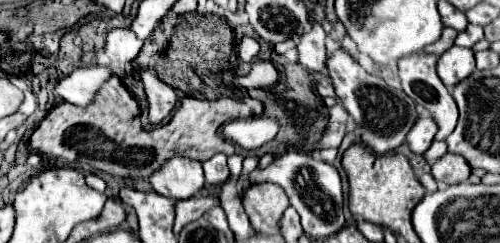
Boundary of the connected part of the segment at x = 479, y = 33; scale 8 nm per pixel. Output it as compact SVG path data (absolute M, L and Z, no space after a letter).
M467 25L465 31L461 31L455 39L455 45L461 45L461 47L473 47L477 41L483 39L483 27L477 27L477 25Z

